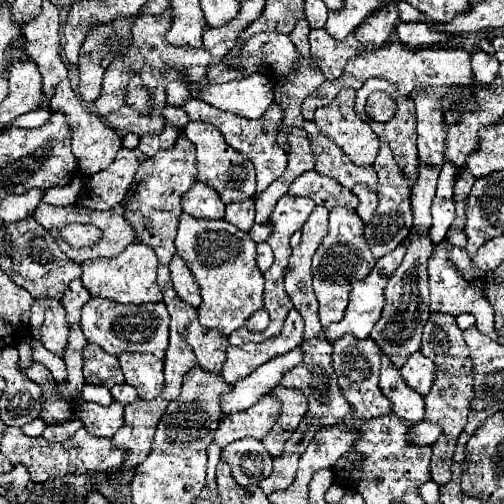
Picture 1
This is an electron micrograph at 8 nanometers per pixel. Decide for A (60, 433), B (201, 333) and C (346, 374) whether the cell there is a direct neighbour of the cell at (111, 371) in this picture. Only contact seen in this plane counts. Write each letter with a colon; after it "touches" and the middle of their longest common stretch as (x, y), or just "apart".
A: apart
B: apart
C: apart

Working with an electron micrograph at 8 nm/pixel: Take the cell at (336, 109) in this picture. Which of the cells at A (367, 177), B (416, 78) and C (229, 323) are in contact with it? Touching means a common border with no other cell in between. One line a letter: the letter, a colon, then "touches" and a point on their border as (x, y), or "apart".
A: touches (339, 148)
B: touches (333, 100)
C: apart

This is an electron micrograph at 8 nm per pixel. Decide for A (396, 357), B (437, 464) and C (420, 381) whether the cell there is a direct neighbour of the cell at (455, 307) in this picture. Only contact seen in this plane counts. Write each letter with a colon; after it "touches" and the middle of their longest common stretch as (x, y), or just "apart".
A: touches (428, 277)
B: touches (442, 312)
C: apart

